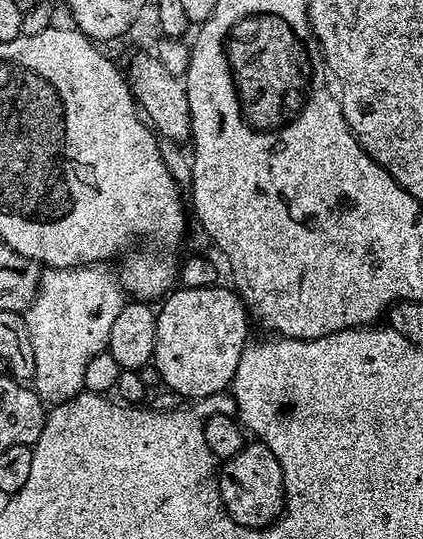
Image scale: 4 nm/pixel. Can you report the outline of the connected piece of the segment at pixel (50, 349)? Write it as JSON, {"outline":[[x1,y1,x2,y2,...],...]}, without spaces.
{"outline":[[79,265,42,271,42,280,38,283,36,297,24,314,32,342,32,353,35,354,36,360,32,387,47,404,57,405,77,398,84,389,84,370,87,369,88,363,100,352,108,349,112,325,128,299,123,292,119,276,115,272,113,275,106,267,109,266]]}

